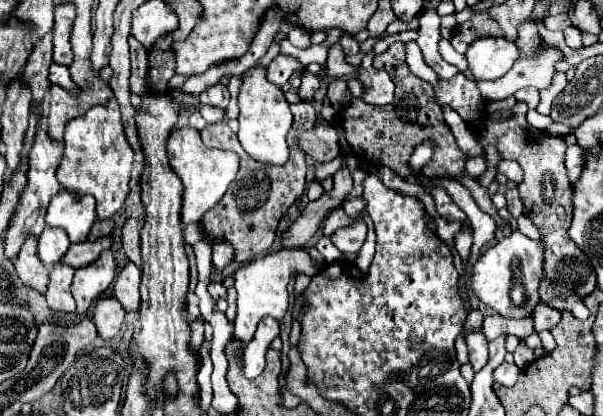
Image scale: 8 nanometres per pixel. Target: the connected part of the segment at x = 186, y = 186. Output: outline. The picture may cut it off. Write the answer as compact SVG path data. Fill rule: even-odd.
M179 127L169 133L167 139L167 151L169 151L169 163L177 171L177 175L183 181L183 205L181 205L181 221L183 225L187 223L197 223L201 221L201 213L205 209L211 209L217 205L217 201L225 195L229 183L237 175L237 155L221 149L209 149L203 145L199 131L191 127Z

